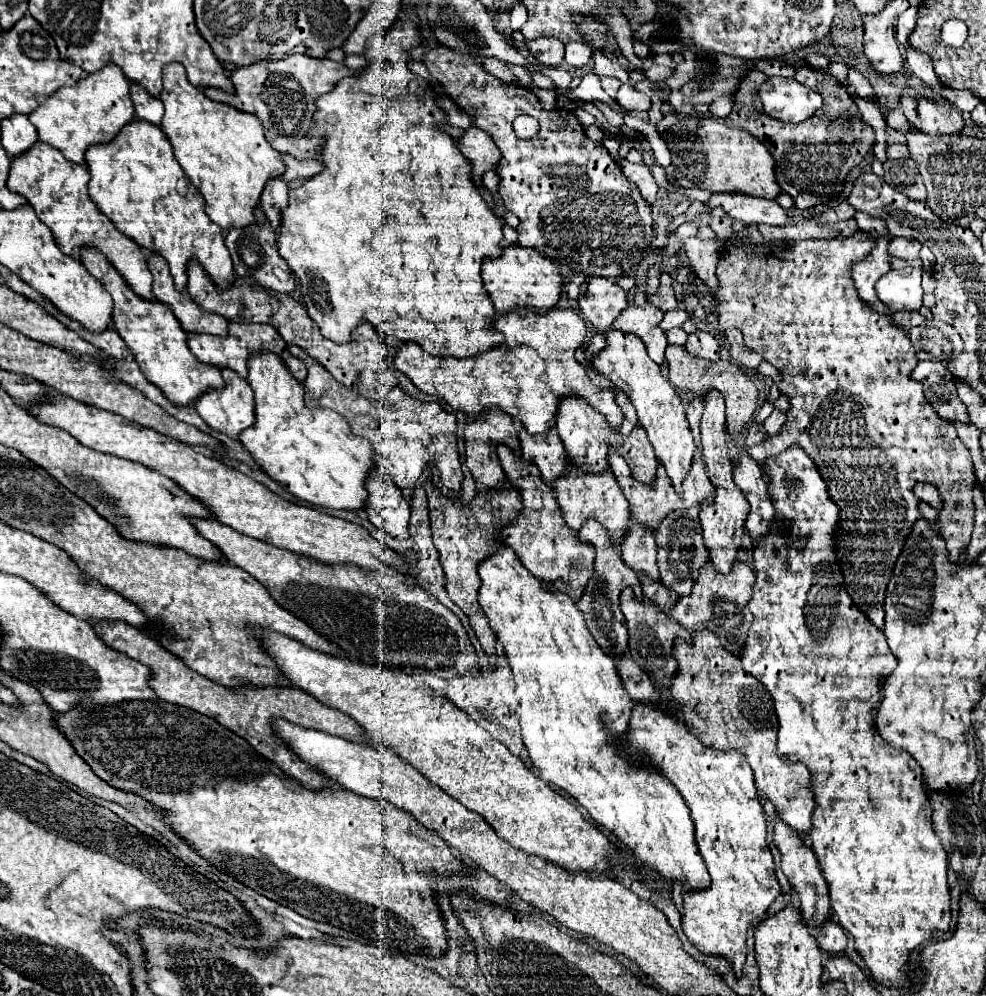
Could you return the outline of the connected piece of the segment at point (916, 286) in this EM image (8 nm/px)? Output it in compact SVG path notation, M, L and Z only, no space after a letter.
M903 267L885 273L875 285L877 297L891 313L897 311L919 311L923 305L921 269Z

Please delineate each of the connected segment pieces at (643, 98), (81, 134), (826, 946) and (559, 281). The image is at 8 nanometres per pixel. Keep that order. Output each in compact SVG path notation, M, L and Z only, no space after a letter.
M622 84L619 88L615 101L627 112L641 113L649 111L651 107L651 99L645 93L637 91L635 87L628 84Z
M109 63L87 79L81 79L77 85L61 87L57 93L47 97L47 101L29 115L29 121L35 125L43 143L61 151L71 163L85 165L85 151L91 145L115 139L115 135L131 123L133 117L135 111L129 97L129 81L119 67Z
M827 921L821 927L811 929L811 935L815 935L815 941L819 943L819 949L823 953L827 953L831 957L837 957L837 955L845 953L847 935L835 921Z
M519 245L505 247L503 255L497 259L485 259L481 267L481 277L485 283L485 291L489 293L499 315L507 315L517 307L531 309L539 315L549 313L551 309L557 307L563 287L563 277L559 275L551 259L541 255L537 249L519 247Z

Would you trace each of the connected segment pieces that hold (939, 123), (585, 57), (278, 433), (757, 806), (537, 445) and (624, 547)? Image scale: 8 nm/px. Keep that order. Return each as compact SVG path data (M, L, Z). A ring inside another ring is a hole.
M903 97L901 109L907 121L927 135L959 135L965 127L961 113L955 111L955 107L951 107L949 103Z
M567 43L565 45L565 61L569 65L585 65L591 59L591 47L585 43Z
M257 353L255 357L249 359L249 377L247 377L247 383L251 385L253 393L255 393L255 425L245 429L239 437L239 441L243 443L243 447L251 453L251 457L255 459L255 463L273 479L277 481L285 491L289 491L291 495L295 495L299 501L307 501L309 505L317 505L317 507L327 507L327 509L341 509L341 511L359 511L359 509L365 509L367 507L367 499L369 499L369 491L365 491L365 481L369 477L369 471L373 469L375 461L373 461L373 445L369 439L363 439L363 437L357 437L351 433L351 427L349 423L335 411L331 409L307 409L305 403L303 403L303 385L299 381L295 381L295 377L289 373L289 369L285 367L285 363L273 355L273 353Z
M635 703L621 747L633 755L647 755L683 795L695 825L697 847L711 875L711 887L683 895L681 925L687 939L703 955L729 961L735 977L741 979L745 933L753 919L765 915L781 893L767 845L767 821L745 755L705 747L691 735L681 713L675 713L677 717L671 717L659 707Z
M551 427L545 435L529 435L525 429L521 429L519 441L523 457L539 467L541 479L549 487L553 487L555 479L567 473L567 455L555 427Z
M631 523L619 549L621 549L623 563L627 563L627 567L631 567L639 577L647 575L659 581L655 533L643 529L639 523Z

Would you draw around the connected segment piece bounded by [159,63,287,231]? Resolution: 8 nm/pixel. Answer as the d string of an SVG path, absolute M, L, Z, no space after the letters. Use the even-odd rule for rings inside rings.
M179 63L163 69L163 91L159 99L165 105L161 129L173 145L177 163L203 195L209 219L223 231L251 225L255 221L253 209L261 205L261 193L267 181L283 175L287 169L279 151L267 143L259 119L207 99L189 83Z

